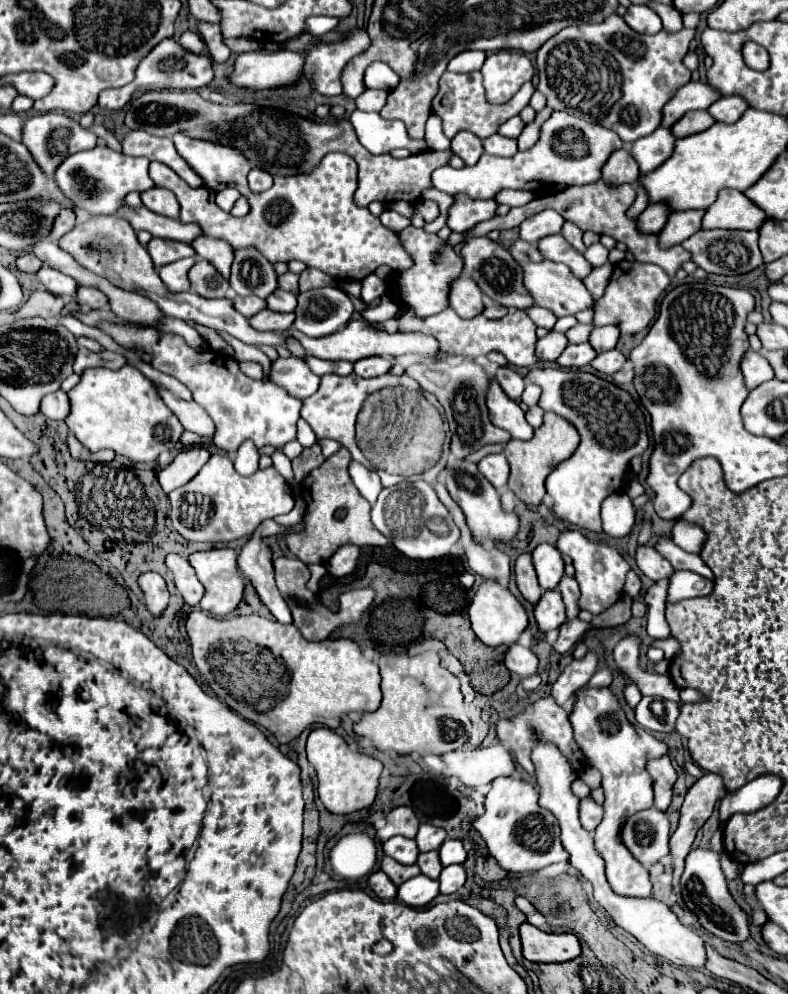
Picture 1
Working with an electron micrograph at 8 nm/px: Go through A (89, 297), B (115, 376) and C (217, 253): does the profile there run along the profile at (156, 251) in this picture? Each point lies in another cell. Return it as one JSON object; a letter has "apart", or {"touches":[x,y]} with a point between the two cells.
{"A":"apart","B":"apart","C":{"touches":[192,248]}}

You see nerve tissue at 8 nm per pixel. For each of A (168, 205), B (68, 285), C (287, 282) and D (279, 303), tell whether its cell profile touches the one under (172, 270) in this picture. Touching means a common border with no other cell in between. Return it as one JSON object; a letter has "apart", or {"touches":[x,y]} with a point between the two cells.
{"A":"apart","B":"apart","C":"apart","D":"apart"}

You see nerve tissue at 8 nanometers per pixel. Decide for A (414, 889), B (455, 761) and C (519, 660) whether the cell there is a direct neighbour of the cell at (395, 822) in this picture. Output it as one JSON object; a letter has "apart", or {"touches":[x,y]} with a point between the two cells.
{"A":"apart","B":"apart","C":"apart"}

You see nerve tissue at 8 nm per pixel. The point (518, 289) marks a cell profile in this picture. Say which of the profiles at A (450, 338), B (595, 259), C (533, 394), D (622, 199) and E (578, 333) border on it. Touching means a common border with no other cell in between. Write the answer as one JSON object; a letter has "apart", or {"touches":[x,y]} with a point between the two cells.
{"A":{"touches":[518,309]},"B":"apart","C":"apart","D":{"touches":[476,236]},"E":"apart"}

